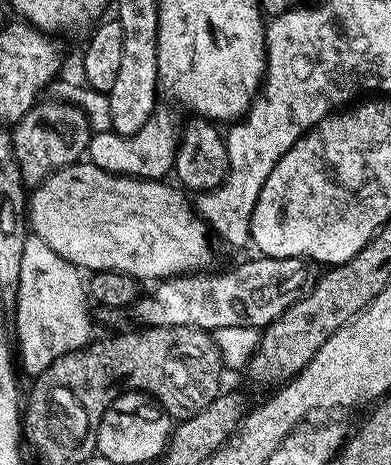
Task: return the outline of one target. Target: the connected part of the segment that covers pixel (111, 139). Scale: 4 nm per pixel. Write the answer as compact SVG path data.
M163 108L155 109L154 114L140 128L140 132L135 134L116 134L113 132L94 132L90 135L90 149L88 151L88 160L96 168L100 168L109 174L125 174L127 178L148 178L151 180L162 180L169 175L174 168L174 157L177 154L177 146L180 135L179 123L174 123L174 118Z

